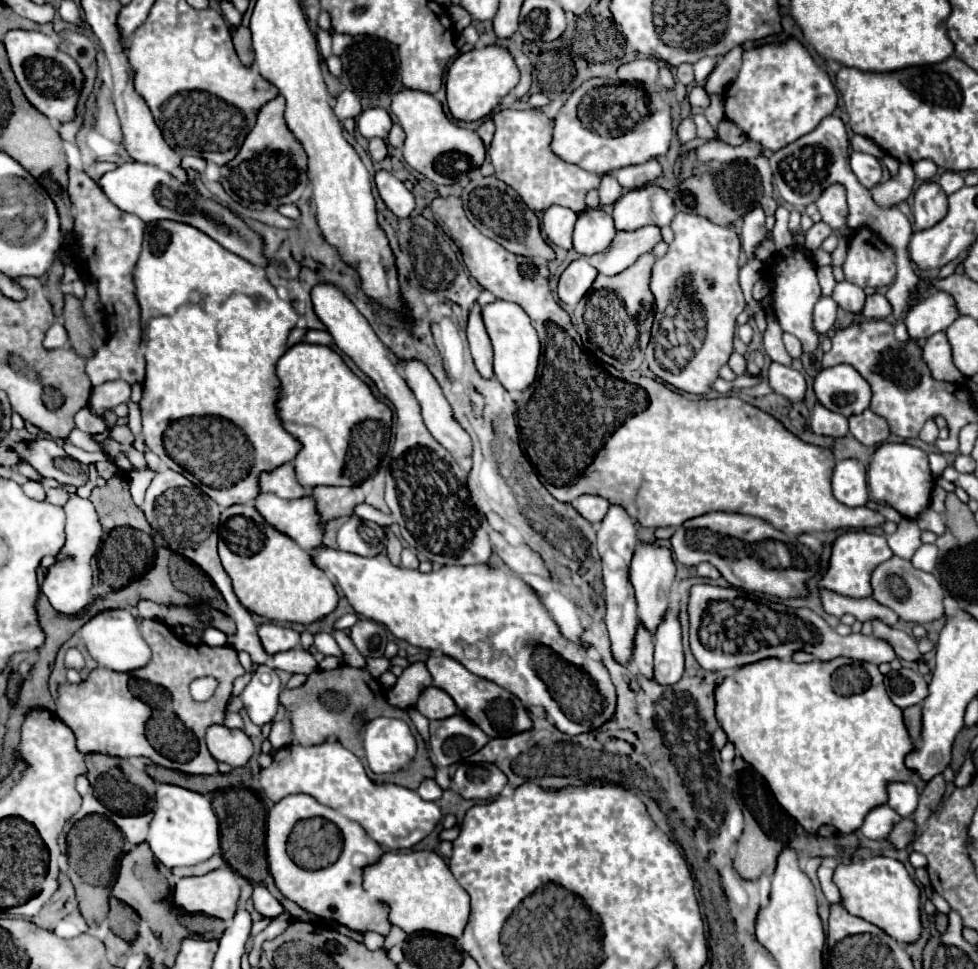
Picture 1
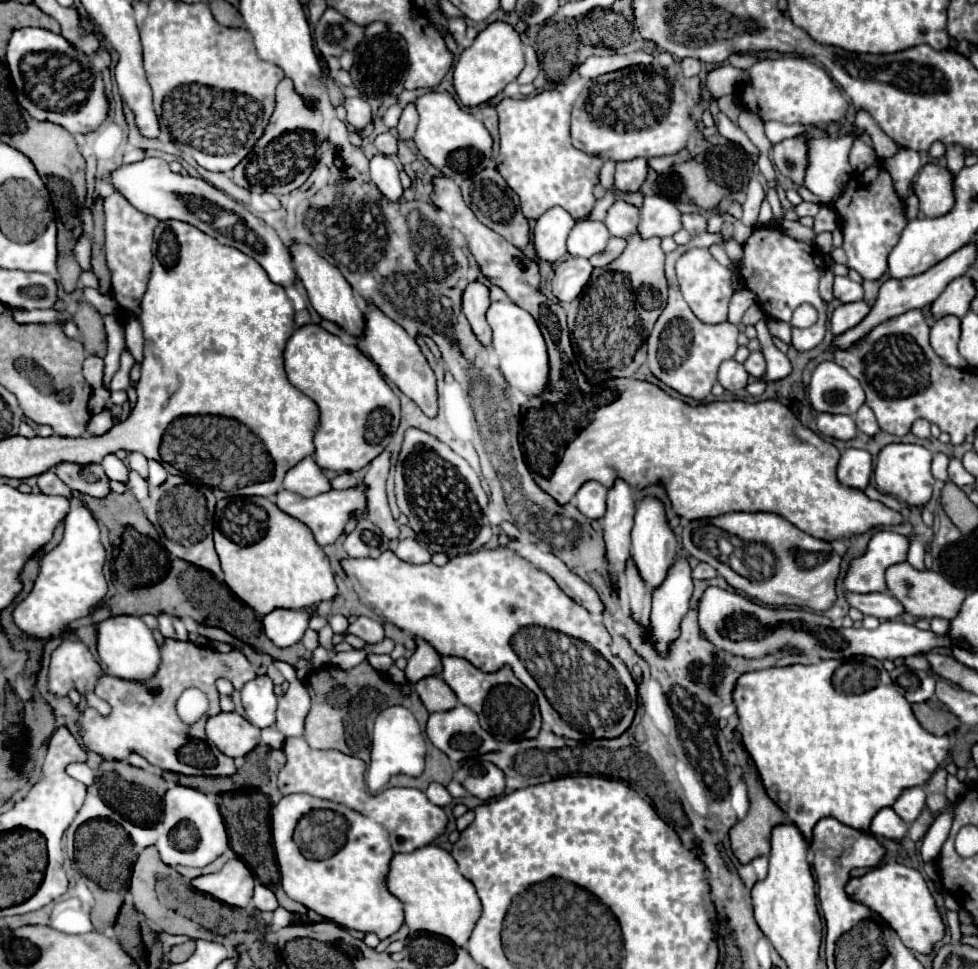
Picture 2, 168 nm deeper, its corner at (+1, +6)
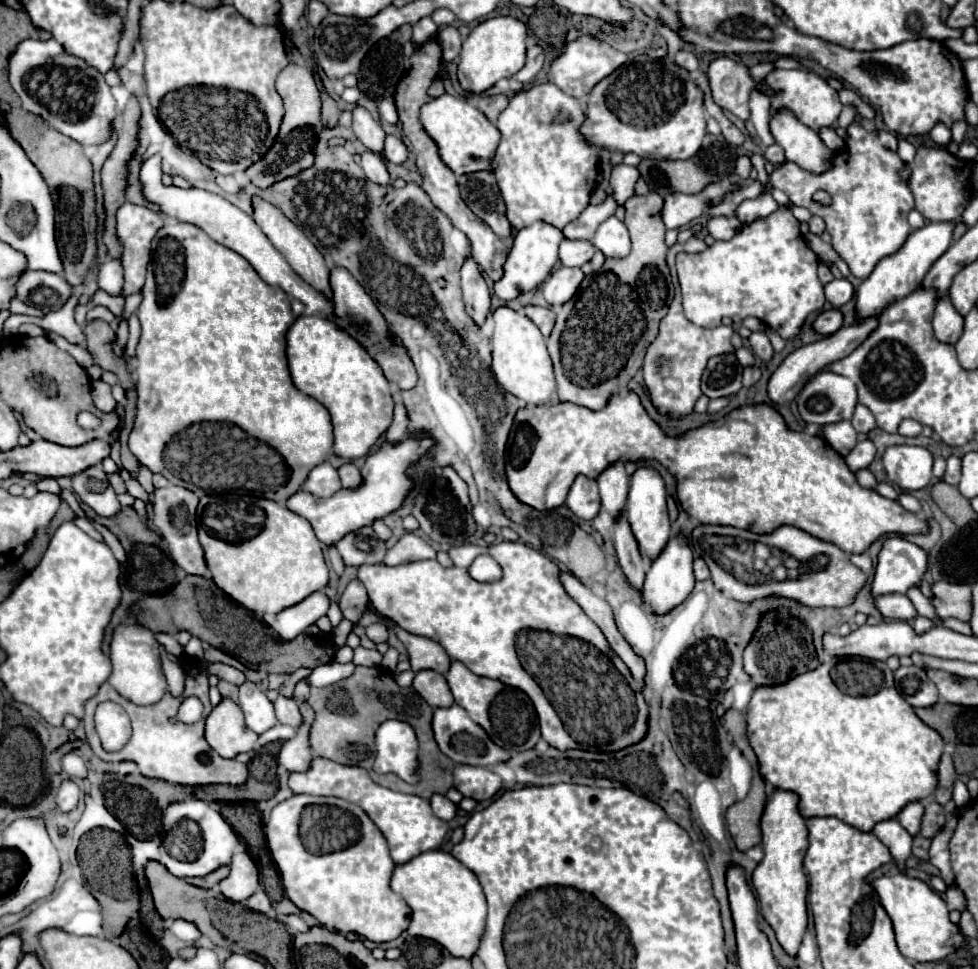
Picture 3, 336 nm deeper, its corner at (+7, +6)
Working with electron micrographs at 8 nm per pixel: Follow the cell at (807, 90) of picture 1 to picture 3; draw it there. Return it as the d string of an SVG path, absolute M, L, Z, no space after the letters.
M773 69L763 79L763 85L775 91L775 95L771 95L771 117L779 109L791 109L791 113L795 113L795 117L799 117L803 125L815 131L819 131L821 127L831 127L843 109L839 101L839 93L825 79L805 69Z

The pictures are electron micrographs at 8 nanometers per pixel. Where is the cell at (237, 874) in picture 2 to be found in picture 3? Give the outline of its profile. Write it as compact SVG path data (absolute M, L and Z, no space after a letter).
M243 845L237 847L237 851L233 853L231 873L219 883L219 887L221 887L221 893L235 903L249 899L257 891L259 887L257 865L253 863L253 859L249 857Z

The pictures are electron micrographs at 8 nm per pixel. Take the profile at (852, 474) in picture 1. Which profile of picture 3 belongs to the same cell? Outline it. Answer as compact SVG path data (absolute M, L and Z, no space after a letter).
M865 439L851 449L851 453L845 457L845 463L853 473L857 473L859 469L867 469L873 457L875 457L875 445L869 439Z

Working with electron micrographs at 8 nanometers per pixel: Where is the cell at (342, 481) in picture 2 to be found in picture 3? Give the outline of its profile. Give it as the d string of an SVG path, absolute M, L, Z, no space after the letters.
M345 463L339 467L339 479L343 489L353 489L361 483L361 473L353 463Z

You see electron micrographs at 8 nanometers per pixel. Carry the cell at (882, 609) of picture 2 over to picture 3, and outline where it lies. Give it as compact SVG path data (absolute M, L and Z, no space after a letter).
M893 593L893 595L879 595L875 597L875 607L885 619L899 619L899 621L909 621L917 617L911 601L907 595Z

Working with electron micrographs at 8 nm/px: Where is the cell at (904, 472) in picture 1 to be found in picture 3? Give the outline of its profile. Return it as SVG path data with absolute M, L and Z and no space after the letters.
M895 445L883 453L883 469L891 483L903 491L917 491L929 485L933 455L925 447Z

